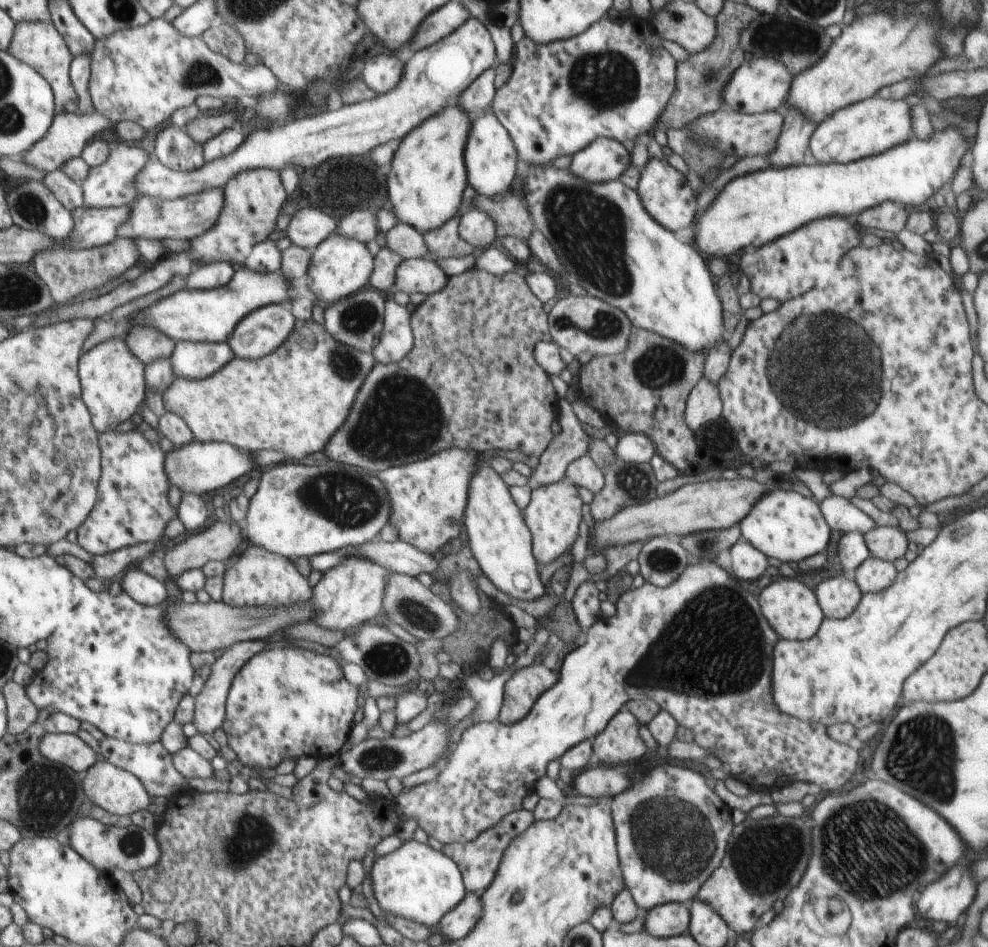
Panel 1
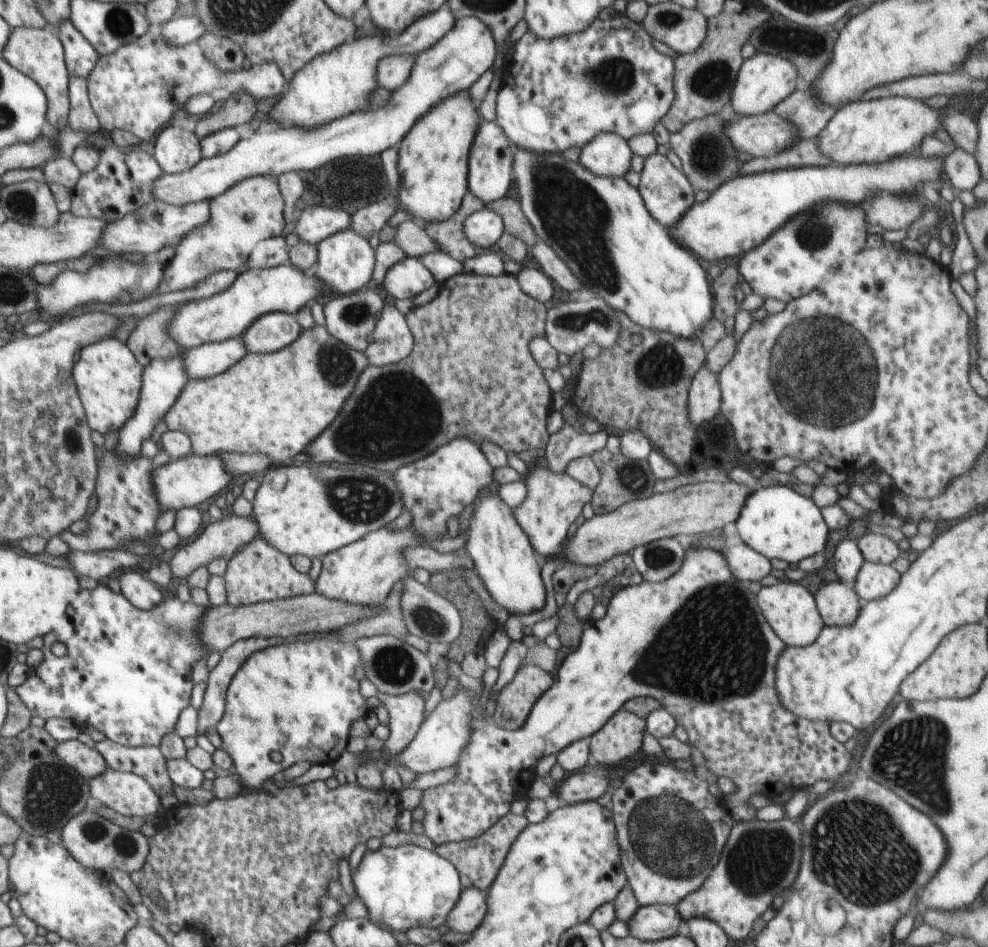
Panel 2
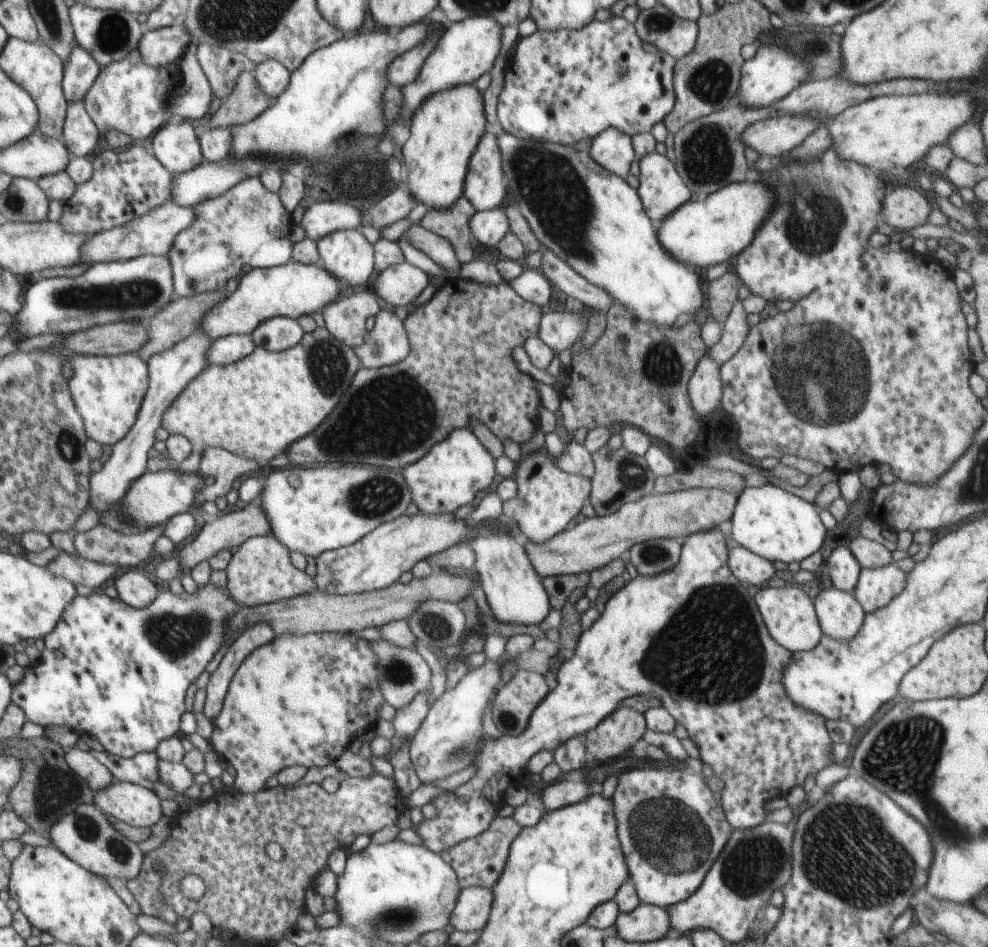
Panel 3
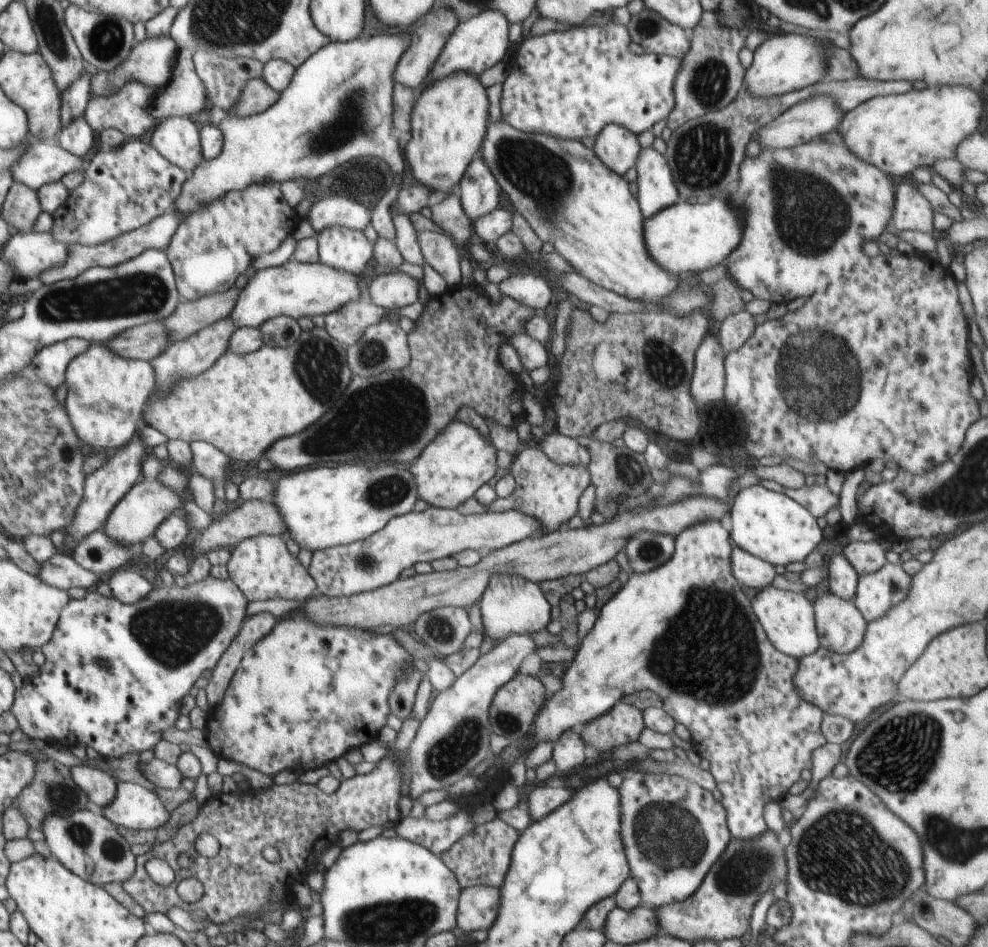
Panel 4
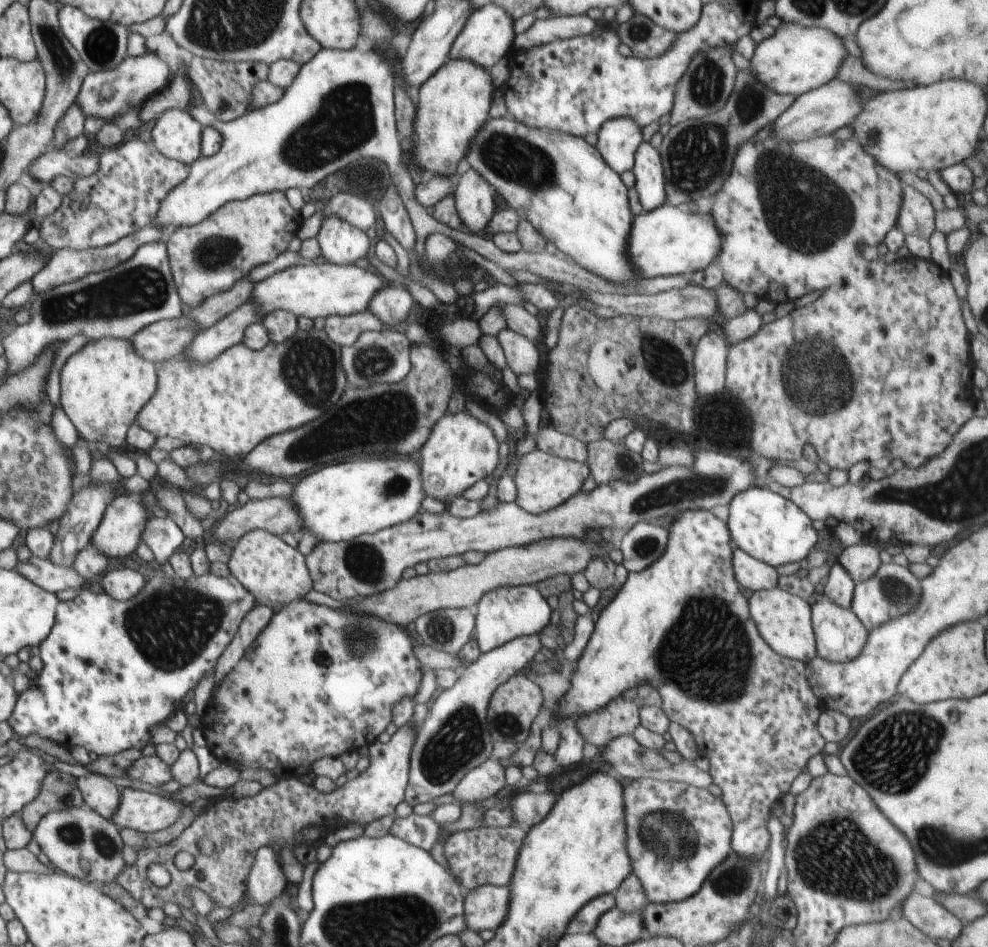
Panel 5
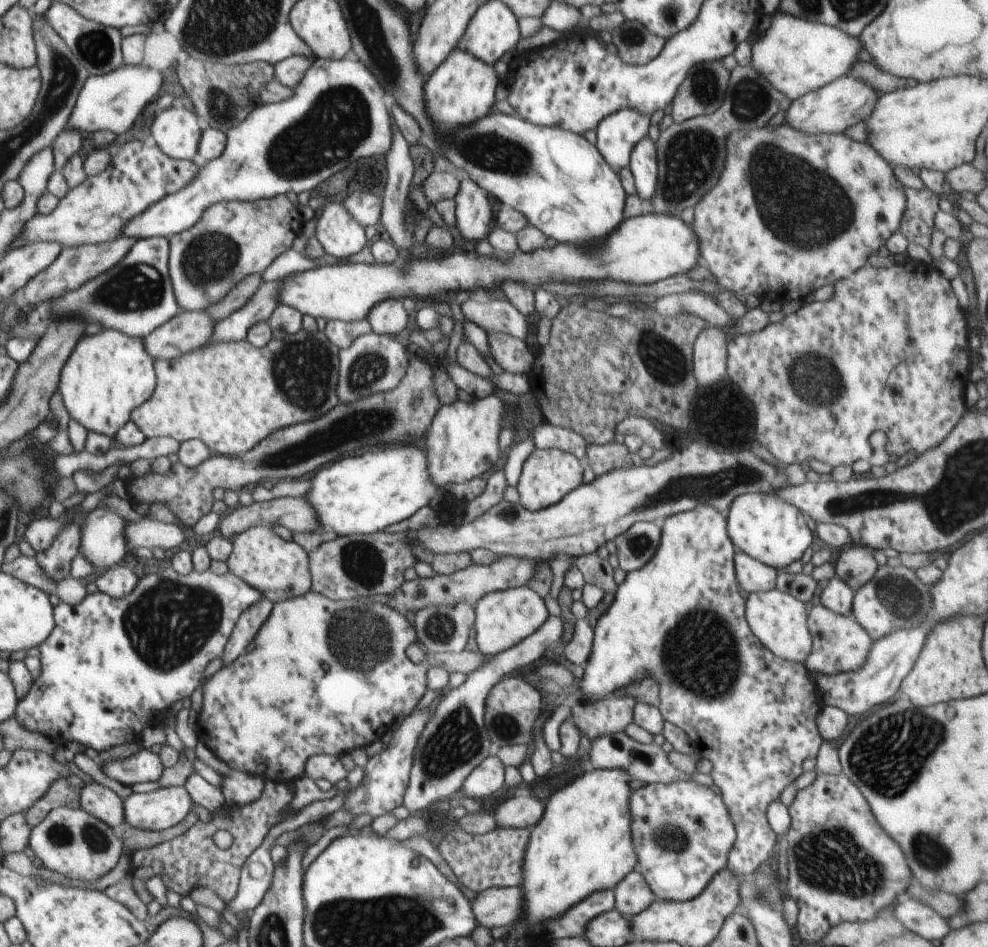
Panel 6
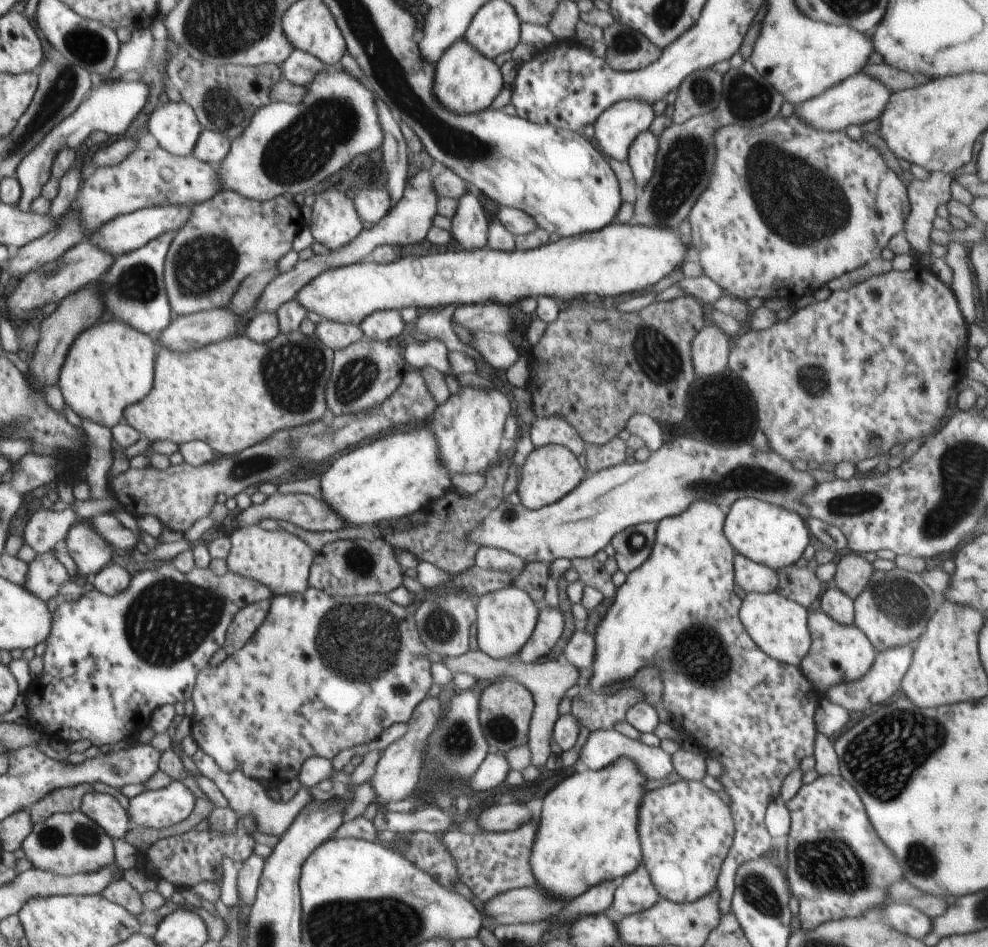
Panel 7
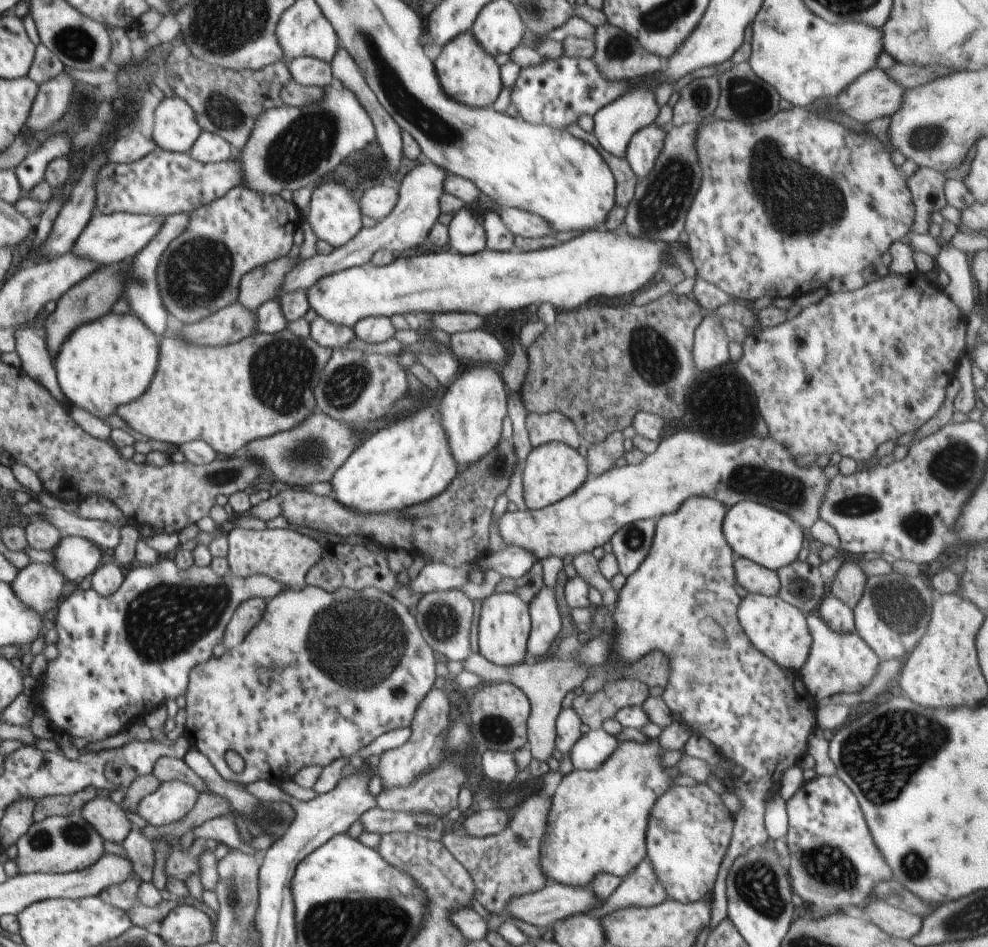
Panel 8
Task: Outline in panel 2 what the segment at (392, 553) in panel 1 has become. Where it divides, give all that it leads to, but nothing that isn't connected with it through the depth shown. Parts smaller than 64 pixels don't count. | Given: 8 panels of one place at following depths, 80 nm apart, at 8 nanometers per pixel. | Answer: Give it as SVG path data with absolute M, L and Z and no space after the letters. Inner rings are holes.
M422 545L420 547L412 547L405 549L405 559L409 564L409 574L415 571L415 568L426 569L429 573L439 573L440 571L452 570L464 566L471 567L471 556L466 549L460 551L460 554L440 553L430 546Z

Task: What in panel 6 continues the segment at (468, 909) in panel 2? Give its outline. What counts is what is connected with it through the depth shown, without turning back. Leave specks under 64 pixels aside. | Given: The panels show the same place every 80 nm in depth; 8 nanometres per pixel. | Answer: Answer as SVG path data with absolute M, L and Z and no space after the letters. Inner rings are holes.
M502 887L488 889L478 893L474 901L470 901L478 926L486 928L500 928L500 926L514 925L525 913L525 896L522 887Z

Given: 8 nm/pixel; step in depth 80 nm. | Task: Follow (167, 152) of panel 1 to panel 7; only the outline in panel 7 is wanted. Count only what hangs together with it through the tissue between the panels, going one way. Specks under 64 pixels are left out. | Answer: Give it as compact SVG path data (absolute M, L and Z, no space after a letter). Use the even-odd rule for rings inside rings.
M168 101L163 106L157 106L149 118L149 132L154 135L160 147L176 156L192 155L196 141L203 131L194 109L184 101Z

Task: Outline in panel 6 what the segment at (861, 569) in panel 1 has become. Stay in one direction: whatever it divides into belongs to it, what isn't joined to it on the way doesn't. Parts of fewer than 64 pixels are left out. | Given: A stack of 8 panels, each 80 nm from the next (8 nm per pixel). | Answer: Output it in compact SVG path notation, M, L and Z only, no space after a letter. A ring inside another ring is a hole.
M901 564L897 567L880 565L870 582L854 592L852 616L870 638L877 641L898 629L913 629L921 625L933 612L932 604L928 586L922 584L912 569Z

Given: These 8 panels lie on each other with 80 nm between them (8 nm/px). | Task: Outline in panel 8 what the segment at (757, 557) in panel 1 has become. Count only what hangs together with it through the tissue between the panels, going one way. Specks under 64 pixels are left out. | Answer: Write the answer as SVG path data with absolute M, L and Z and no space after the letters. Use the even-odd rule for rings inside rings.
M736 557L734 568L738 584L746 588L749 593L767 597L779 594L781 582L775 571L744 557Z

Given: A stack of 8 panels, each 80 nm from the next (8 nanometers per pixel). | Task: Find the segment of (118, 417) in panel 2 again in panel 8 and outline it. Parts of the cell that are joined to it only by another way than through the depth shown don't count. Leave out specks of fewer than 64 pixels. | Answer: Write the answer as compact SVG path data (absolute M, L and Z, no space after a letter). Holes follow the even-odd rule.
M111 311L102 318L81 324L61 344L53 360L58 384L71 406L79 406L105 420L123 404L128 404L146 392L159 361L160 339L134 313L117 314Z

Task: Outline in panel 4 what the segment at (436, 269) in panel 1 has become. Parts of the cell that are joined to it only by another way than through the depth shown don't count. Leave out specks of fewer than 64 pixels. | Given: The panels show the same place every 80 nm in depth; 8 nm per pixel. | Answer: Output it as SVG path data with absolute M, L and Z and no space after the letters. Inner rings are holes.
M391 273L374 277L368 292L370 294L371 301L380 309L386 309L387 313L393 312L392 310L400 310L408 304L414 304L418 300L418 283L422 281L416 281L414 278L406 275L405 273Z

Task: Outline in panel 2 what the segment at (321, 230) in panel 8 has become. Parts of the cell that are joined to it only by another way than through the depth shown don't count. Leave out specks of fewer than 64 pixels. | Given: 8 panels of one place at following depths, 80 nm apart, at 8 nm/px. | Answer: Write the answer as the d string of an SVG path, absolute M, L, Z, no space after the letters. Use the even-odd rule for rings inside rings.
M354 229L338 231L317 244L318 258L314 266L313 274L324 284L327 292L330 289L334 294L349 295L360 290L369 288L373 282L373 270L375 267L375 249L370 244L370 240L357 233Z

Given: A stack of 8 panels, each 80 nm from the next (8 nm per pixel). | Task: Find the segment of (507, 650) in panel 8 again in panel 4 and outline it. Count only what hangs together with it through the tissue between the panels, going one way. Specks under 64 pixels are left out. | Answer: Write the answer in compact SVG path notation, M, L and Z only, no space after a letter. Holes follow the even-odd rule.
M495 575L490 579L484 594L478 602L483 629L481 654L494 648L496 640L504 640L510 635L530 635L546 629L550 622L551 604L546 600L539 583L533 583L516 575Z

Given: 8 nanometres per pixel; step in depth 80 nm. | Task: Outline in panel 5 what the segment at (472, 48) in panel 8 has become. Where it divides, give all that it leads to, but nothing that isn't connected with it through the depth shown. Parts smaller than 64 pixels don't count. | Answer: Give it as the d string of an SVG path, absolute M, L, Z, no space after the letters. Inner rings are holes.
M448 59L426 82L423 82L415 93L416 99L416 136L418 144L415 144L414 155L416 161L413 163L420 172L424 169L426 175L448 175L456 172L458 162L464 158L468 150L470 139L477 135L483 128L485 122L490 118L488 111L492 106L493 78L490 71L475 62L462 59Z

